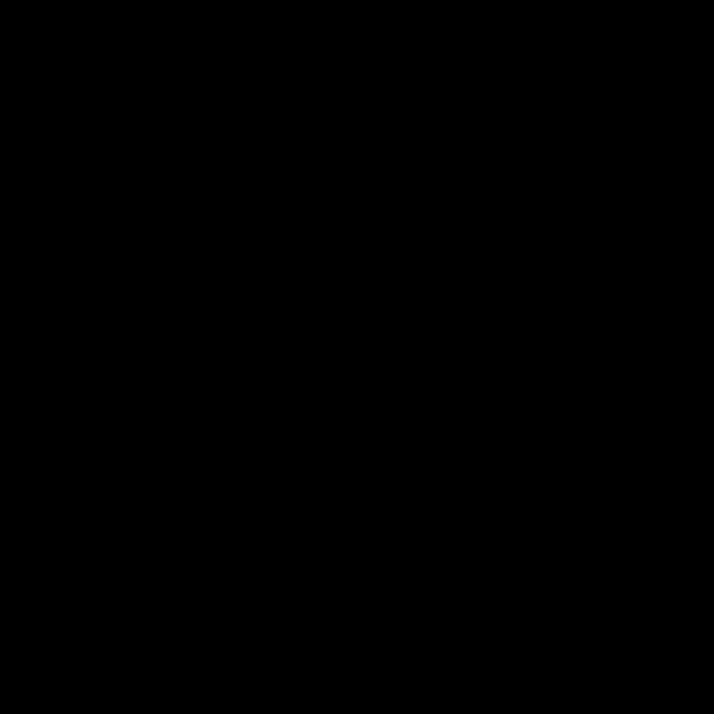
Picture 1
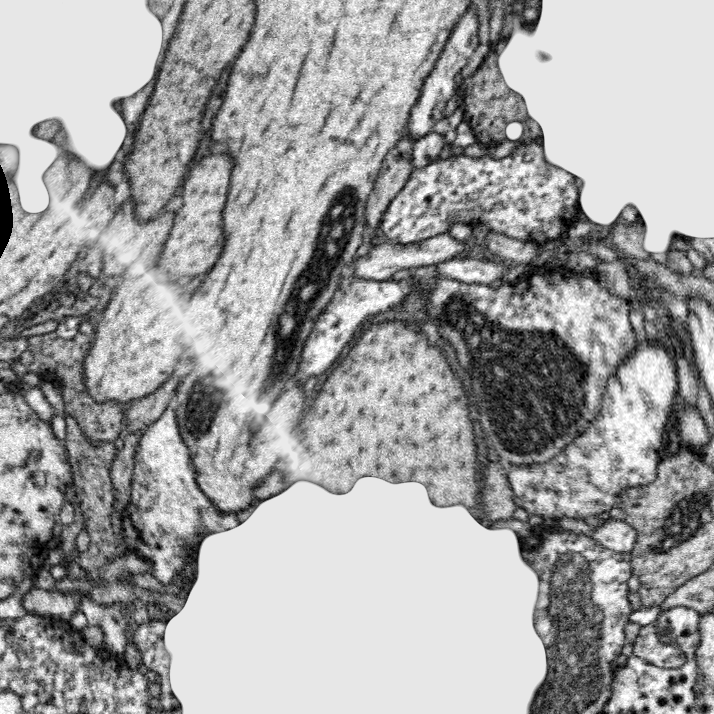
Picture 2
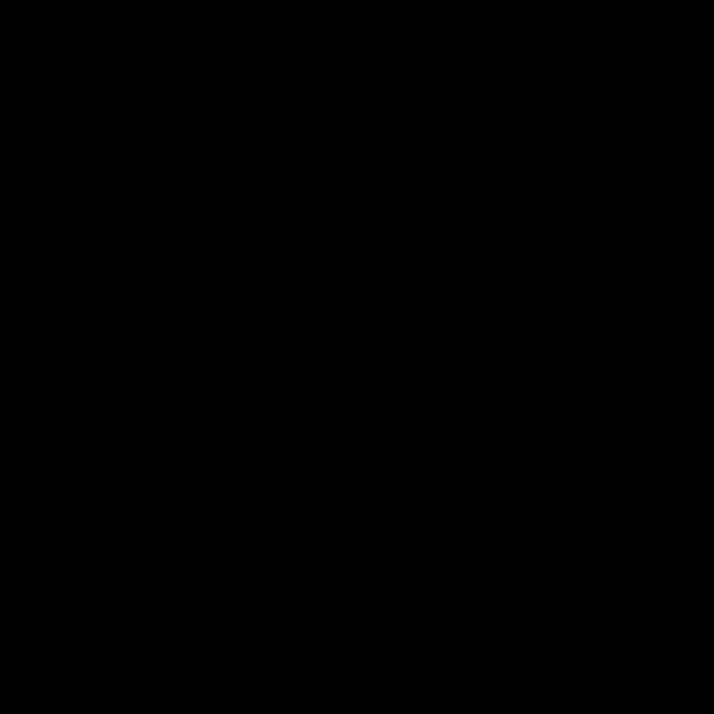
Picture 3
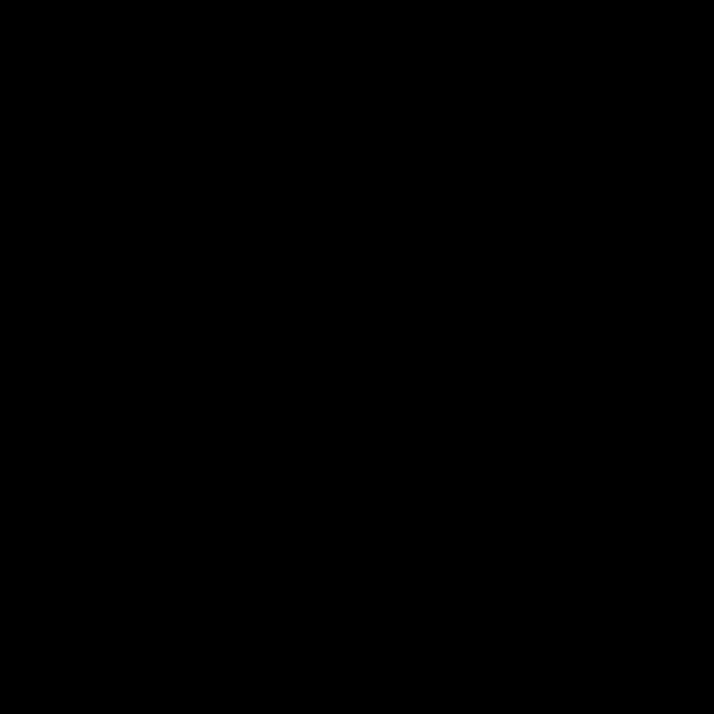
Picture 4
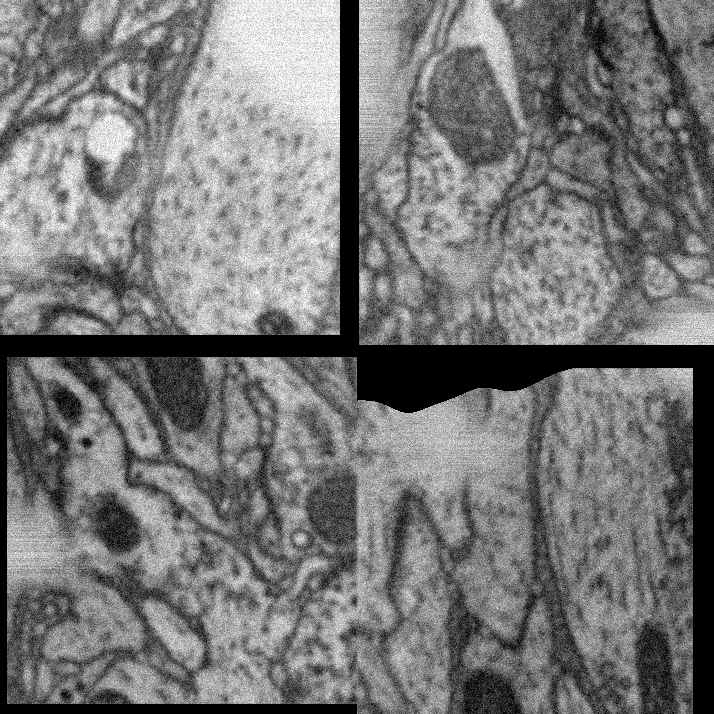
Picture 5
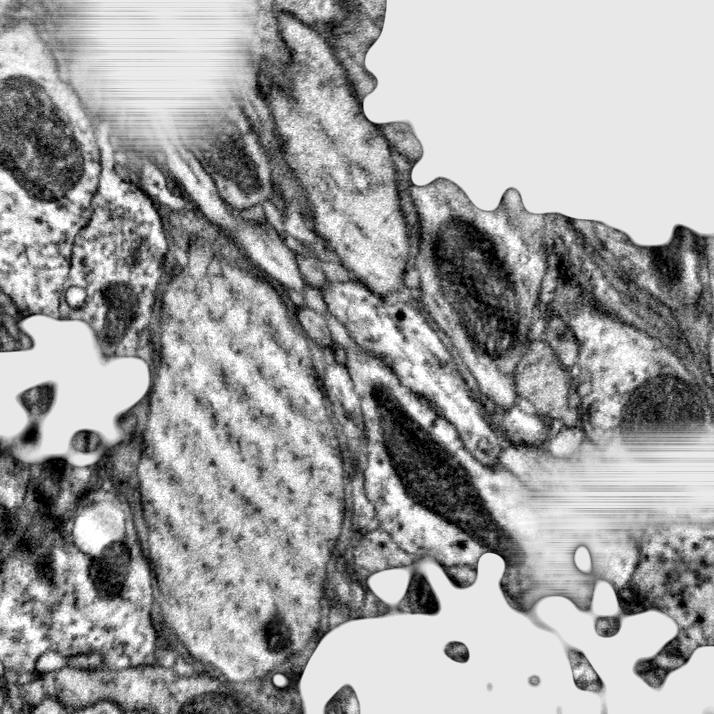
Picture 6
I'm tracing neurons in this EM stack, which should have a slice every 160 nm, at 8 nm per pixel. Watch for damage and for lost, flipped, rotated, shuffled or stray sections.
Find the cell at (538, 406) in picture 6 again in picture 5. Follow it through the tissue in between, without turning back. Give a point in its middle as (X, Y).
(239, 432)

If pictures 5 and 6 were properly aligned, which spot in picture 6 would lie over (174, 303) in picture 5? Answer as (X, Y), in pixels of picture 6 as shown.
(192, 640)

